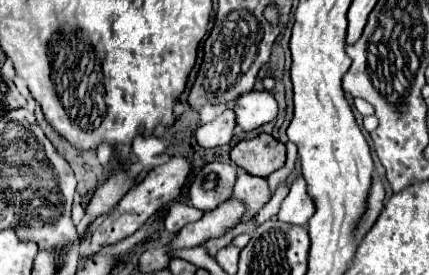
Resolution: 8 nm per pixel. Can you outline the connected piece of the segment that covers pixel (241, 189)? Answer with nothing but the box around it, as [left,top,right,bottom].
[234,168,270,220]

